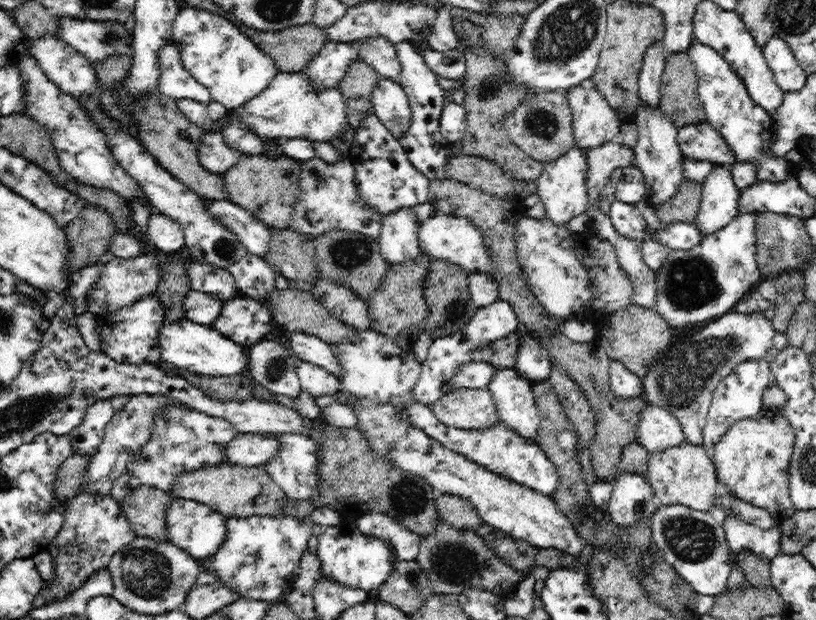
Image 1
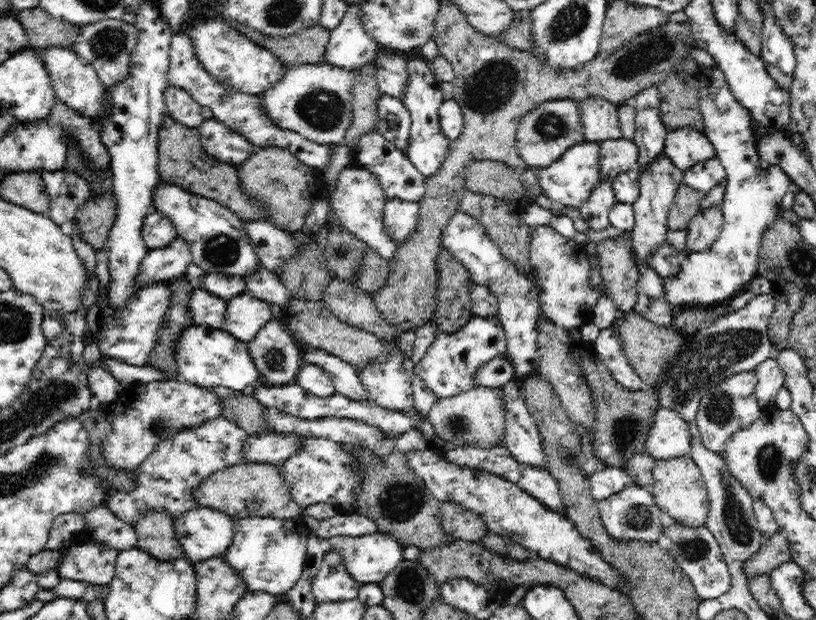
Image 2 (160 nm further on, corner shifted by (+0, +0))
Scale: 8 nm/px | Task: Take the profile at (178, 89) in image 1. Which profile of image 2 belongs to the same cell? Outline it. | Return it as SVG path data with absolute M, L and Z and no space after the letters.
M174 33L169 46L169 84L180 87L202 106L207 106L212 110L214 118L224 123L228 129L240 133L246 137L254 147L280 147L288 149L303 164L310 166L317 172L325 169L332 159L331 144L318 144L312 140L306 140L302 134L288 129L283 129L272 122L270 115L266 115L266 109L262 107L259 95L246 94L238 89L234 89L228 83L222 83L212 77L194 53L194 45L192 39L186 33Z

